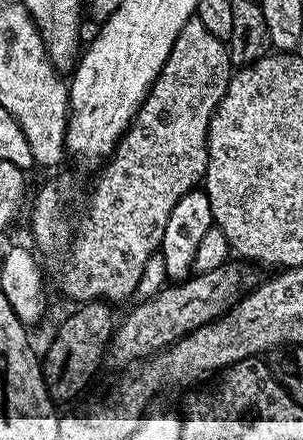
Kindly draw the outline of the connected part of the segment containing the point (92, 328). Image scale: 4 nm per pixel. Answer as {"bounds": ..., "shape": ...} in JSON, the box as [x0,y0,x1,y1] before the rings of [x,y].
{"bounds":[41,300,116,400],"shape":[[[88,300],[77,305],[78,308],[58,328],[58,333],[50,340],[46,356],[41,357],[42,377],[51,400],[74,400],[86,388],[93,376],[94,363],[104,352],[116,327],[116,316],[109,303],[101,300]]]}

